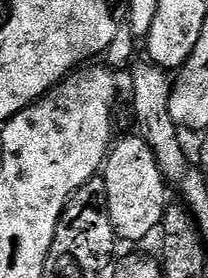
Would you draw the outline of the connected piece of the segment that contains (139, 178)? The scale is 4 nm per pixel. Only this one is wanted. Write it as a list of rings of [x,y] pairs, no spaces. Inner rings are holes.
[[[136,133],[112,143],[103,167],[105,180],[105,210],[113,225],[113,232],[122,243],[141,242],[160,227],[164,218],[167,183],[153,149]]]

